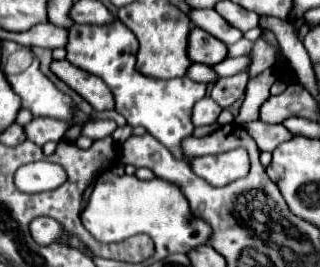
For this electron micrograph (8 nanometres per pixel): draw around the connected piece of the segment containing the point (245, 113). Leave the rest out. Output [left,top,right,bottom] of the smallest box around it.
[235,68,277,124]

